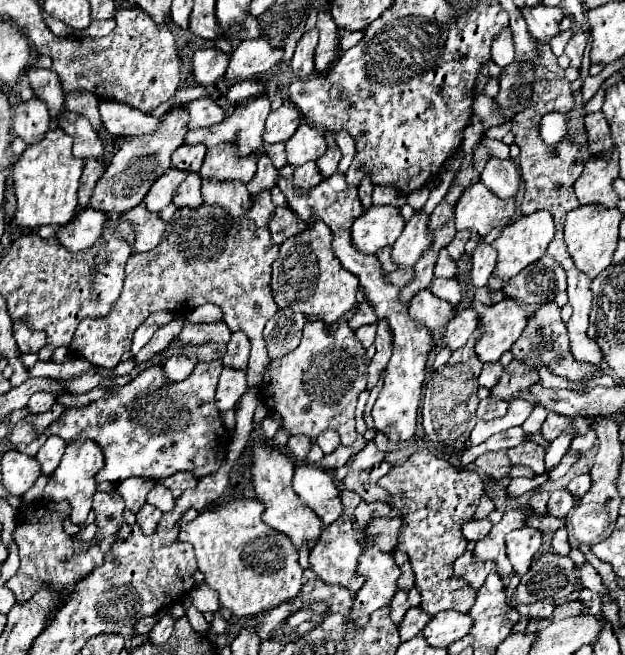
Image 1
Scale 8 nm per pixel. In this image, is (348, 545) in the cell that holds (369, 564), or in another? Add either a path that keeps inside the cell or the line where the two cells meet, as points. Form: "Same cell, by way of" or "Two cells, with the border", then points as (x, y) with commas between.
Two cells, with the border (355, 594), (363, 587), (364, 582), (364, 578), (362, 576), (357, 576), (357, 574), (355, 574), (359, 560), (361, 559), (363, 553), (364, 543)

